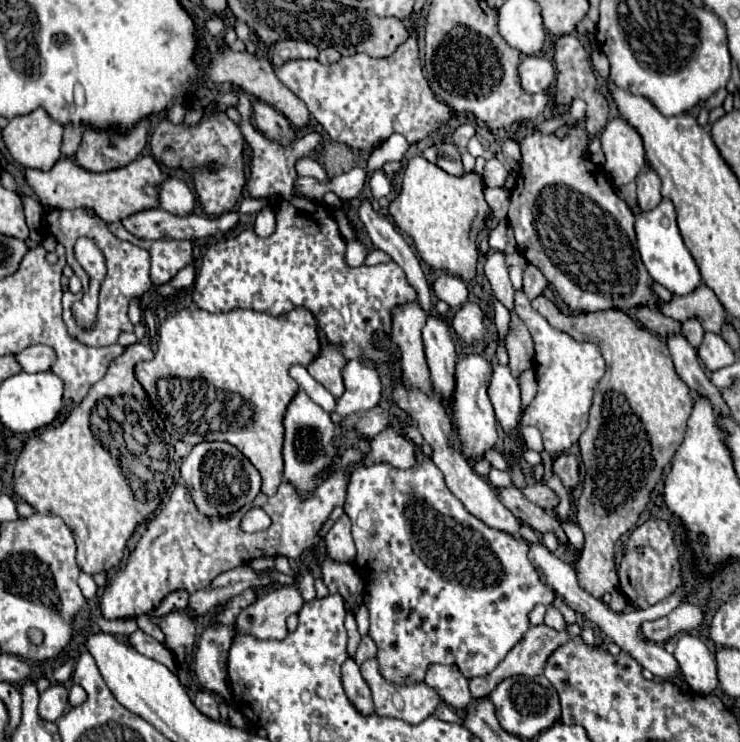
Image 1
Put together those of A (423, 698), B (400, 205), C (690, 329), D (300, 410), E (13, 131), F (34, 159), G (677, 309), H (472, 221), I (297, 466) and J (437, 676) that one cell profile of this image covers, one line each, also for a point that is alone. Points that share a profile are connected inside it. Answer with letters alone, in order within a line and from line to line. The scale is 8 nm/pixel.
A
B H
C
D I
E F
G
J

